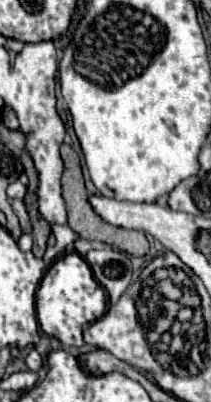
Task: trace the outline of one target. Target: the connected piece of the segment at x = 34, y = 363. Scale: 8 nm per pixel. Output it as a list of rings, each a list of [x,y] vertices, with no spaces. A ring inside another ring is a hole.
[[[31,348],[31,350],[29,350],[29,356],[27,356],[27,360],[25,360],[25,364],[29,366],[29,370],[37,372],[39,368],[43,368],[45,360],[43,360],[43,356],[41,356],[41,354],[39,354],[35,348]]]

